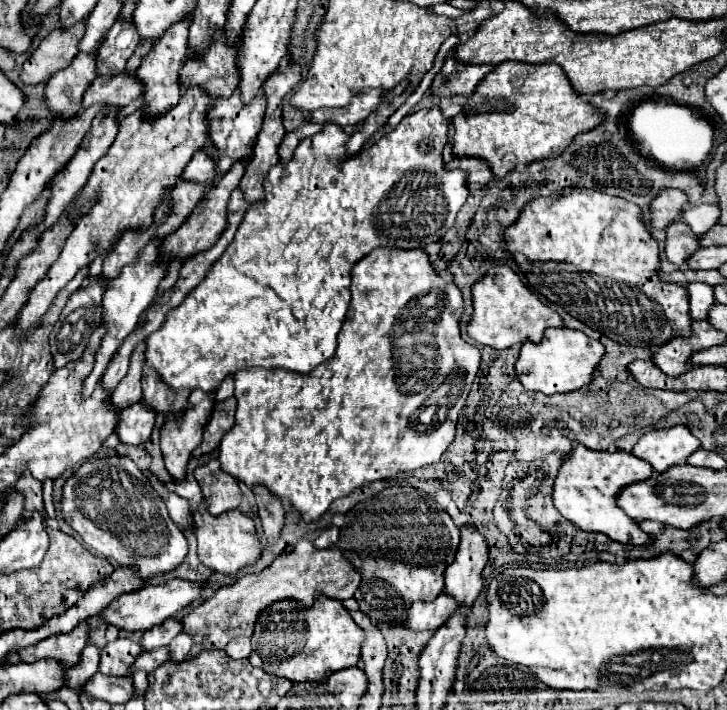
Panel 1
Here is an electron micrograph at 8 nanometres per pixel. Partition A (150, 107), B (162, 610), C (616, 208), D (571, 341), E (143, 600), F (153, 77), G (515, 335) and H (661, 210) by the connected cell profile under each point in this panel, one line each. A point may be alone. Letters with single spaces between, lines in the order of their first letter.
A F
B E
C
D
G
H

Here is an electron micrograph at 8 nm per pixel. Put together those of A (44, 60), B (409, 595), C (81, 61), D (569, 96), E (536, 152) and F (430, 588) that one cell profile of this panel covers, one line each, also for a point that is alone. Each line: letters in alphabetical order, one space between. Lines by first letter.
A
B F
C
D E

